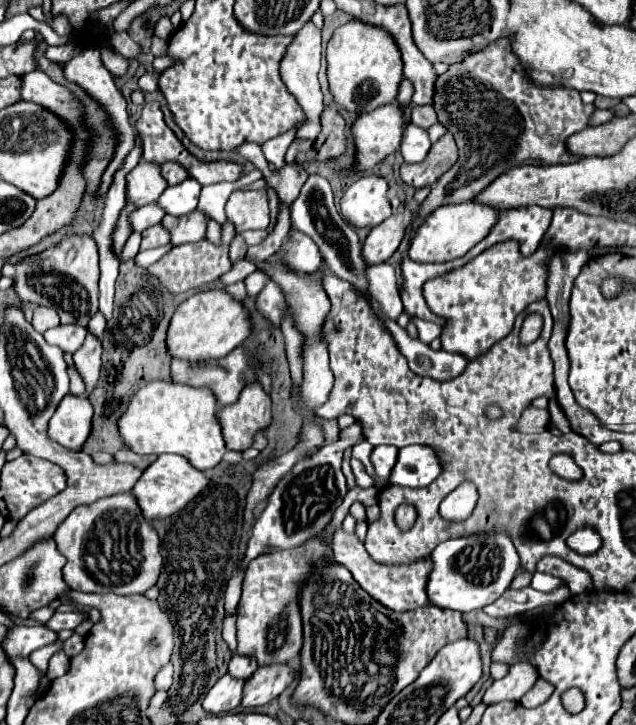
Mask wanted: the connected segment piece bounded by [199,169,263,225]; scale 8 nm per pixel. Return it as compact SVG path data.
M255 169L247 175L242 176L235 182L221 182L217 185L207 185L201 189L201 197L199 197L199 209L201 211L209 211L209 215L219 223L225 225L227 223L227 215L225 215L225 203L229 199L229 195L240 189L241 187L251 184L263 178L261 170Z

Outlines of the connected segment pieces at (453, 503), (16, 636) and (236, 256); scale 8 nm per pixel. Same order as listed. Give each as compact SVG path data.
M463 481L455 491L452 491L440 503L439 513L449 521L461 521L467 519L477 503L477 487L471 481Z
M13 623L13 627L7 629L7 635L5 635L1 647L3 647L5 655L9 657L9 661L13 661L15 657L29 657L35 649L45 647L45 645L53 643L55 639L57 639L57 635L45 627Z
M237 235L237 237L231 241L231 251L229 251L231 263L237 263L239 259L243 259L245 253L247 253L247 243L243 241L241 235Z

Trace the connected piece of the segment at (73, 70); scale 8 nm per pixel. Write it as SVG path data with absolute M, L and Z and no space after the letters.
M97 47L81 49L81 51L65 65L65 77L67 77L69 81L81 85L91 97L95 97L95 99L107 109L107 113L109 113L109 117L111 117L111 121L113 121L113 127L115 127L115 131L117 131L117 135L119 135L119 145L117 145L115 157L113 157L113 161L109 163L109 167L105 169L105 173L103 173L103 183L101 183L101 189L99 189L99 197L105 197L105 193L107 193L107 189L109 189L109 185L111 185L113 173L121 167L125 155L131 151L131 147L133 147L133 143L135 143L135 131L131 129L129 119L127 119L127 101L123 99L121 91L117 89L113 75L103 67L101 55L99 55L99 49L97 49Z

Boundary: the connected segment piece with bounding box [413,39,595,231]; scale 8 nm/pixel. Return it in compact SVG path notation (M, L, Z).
M499 39L439 75L435 83L435 111L439 123L445 125L457 141L459 161L431 185L429 197L419 207L413 231L417 231L423 219L437 207L473 201L479 191L511 167L577 161L567 153L565 141L569 135L587 127L595 107L583 105L575 89L535 87L527 79L519 59L511 53L507 39Z

